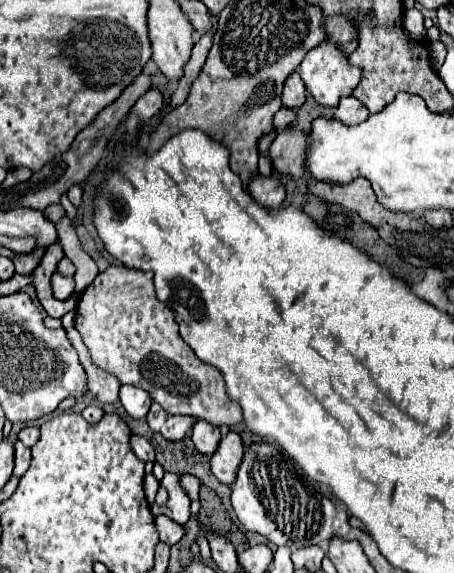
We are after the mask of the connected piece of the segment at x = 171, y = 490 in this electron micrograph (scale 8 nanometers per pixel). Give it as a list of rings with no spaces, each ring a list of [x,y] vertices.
[[[165,473],[163,481],[161,481],[167,489],[169,494],[168,502],[165,505],[154,504],[150,507],[151,512],[155,517],[157,515],[167,515],[169,519],[173,519],[175,523],[179,525],[185,525],[191,517],[191,499],[187,497],[187,493],[183,491],[177,475],[171,475],[171,473]]]

